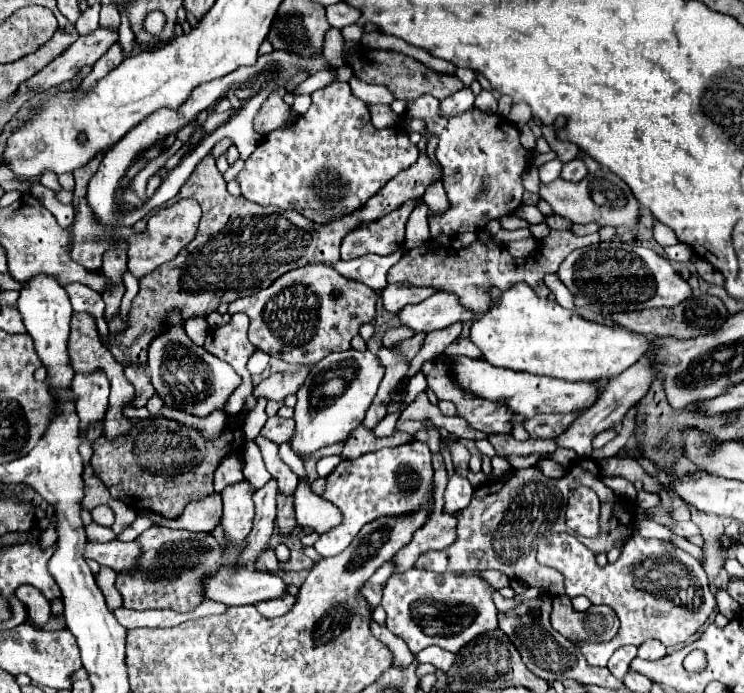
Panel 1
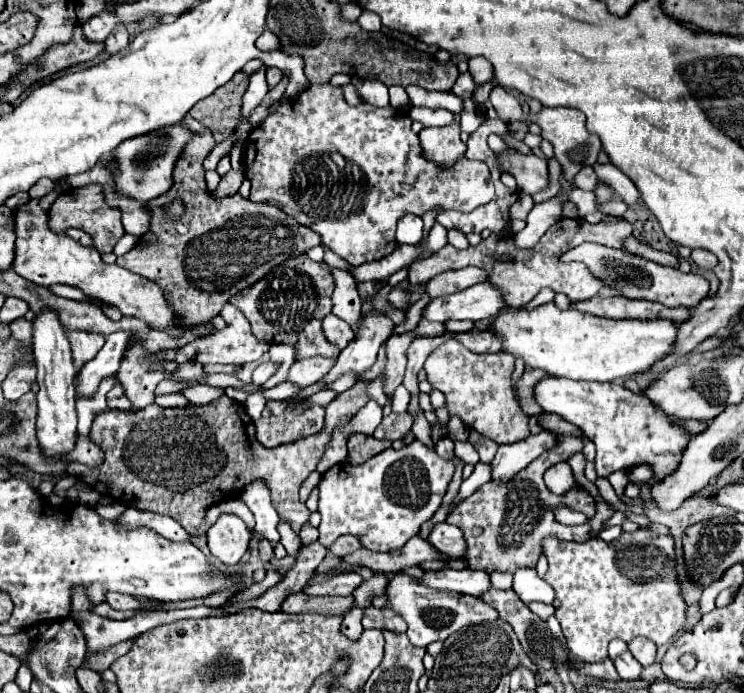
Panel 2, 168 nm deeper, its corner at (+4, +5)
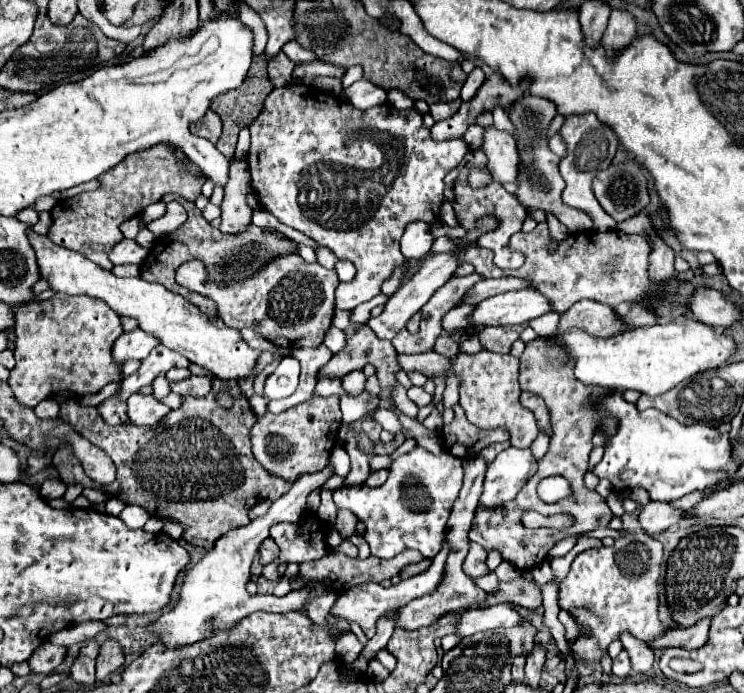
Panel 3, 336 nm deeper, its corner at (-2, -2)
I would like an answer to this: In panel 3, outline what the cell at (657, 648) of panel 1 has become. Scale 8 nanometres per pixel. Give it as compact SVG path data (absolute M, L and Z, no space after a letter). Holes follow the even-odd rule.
M623 633L623 635L619 637L619 641L623 643L625 651L627 651L629 657L631 657L631 667L633 667L633 671L635 671L635 673L649 673L651 667L653 667L653 663L655 663L655 653L653 653L653 649L651 649L647 643L643 643L643 641L633 639L629 633Z

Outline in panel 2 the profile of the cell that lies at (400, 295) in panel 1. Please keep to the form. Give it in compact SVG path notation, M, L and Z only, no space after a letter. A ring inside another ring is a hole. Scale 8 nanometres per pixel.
M475 266L463 268L463 270L449 270L449 272L443 272L435 278L431 278L431 282L425 284L425 292L431 298L437 298L437 296L461 292L467 286L473 286L473 284L479 284L485 280L487 280L487 272L481 268L475 268Z

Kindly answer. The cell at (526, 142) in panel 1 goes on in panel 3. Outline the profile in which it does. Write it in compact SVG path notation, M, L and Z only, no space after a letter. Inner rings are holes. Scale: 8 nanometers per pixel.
M558 133L555 134L551 139L549 139L548 147L560 158L565 157L565 155L567 154L565 142Z

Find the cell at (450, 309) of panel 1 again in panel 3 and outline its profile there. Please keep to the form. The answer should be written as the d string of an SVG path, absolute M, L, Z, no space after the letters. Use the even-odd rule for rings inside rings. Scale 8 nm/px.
M519 289L501 295L493 295L477 303L471 311L469 325L523 325L531 319L551 311L549 303L541 293L533 293L533 289Z

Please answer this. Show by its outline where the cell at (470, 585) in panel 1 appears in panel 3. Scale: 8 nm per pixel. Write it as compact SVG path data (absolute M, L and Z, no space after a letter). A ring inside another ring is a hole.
M501 603L495 607L485 607L485 609L467 609L457 615L455 621L455 635L459 639L471 637L473 633L479 631L489 631L497 627L513 627L521 621L521 615L511 609L509 605Z

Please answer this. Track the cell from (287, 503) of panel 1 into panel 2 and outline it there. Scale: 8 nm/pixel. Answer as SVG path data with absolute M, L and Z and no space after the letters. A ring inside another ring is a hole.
M381 376L371 382L357 382L353 388L339 394L337 400L327 406L323 432L275 450L267 450L255 440L255 424L243 404L225 394L205 406L187 404L183 408L161 408L151 404L139 412L103 410L95 416L89 436L105 450L105 462L97 468L69 462L65 470L99 494L107 494L131 508L171 516L191 536L207 534L207 508L221 500L239 498L249 482L263 480L279 516L289 520L293 530L299 532L311 516L309 508L299 500L301 482L315 470L333 428L349 422L369 400L381 400L381 408L387 404Z

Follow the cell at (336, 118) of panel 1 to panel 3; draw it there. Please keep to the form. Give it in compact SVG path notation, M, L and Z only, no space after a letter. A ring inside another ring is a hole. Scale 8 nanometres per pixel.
M289 83L273 89L259 117L251 123L251 149L247 163L251 169L251 187L259 195L265 211L275 215L319 245L337 255L339 261L351 261L357 275L351 283L337 287L337 309L355 309L357 305L381 293L381 285L397 267L405 265L399 251L399 239L413 221L435 223L443 205L443 177L455 169L465 153L463 139L435 143L423 125L421 113L381 105L359 111L349 101L303 83Z

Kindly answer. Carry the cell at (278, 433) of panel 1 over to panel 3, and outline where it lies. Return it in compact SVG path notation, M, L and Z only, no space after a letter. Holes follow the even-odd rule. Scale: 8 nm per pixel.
M337 395L313 397L279 415L265 413L265 417L259 417L251 429L253 455L267 471L285 479L297 479L303 473L317 473L327 465L329 453L337 445L339 425L341 409Z

